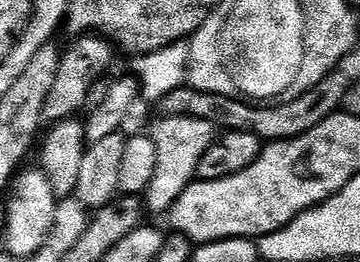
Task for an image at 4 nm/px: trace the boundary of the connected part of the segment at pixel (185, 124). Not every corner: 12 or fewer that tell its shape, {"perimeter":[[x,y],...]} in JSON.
{"perimeter":[[158,118],[148,214],[170,214],[217,140],[205,119]]}

